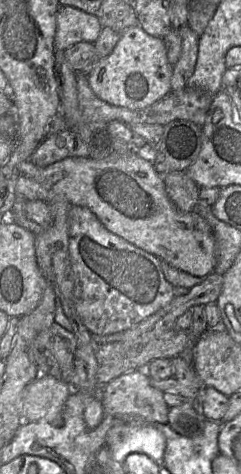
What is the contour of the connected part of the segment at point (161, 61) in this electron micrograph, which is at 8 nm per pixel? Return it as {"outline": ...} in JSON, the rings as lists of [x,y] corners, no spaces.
{"outline":[[[137,24],[121,33],[112,52],[92,67],[87,78],[92,91],[101,100],[136,110],[154,104],[171,92],[172,73],[163,38],[149,35]]]}

